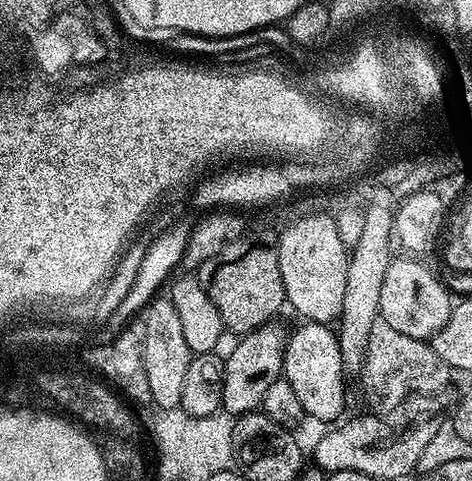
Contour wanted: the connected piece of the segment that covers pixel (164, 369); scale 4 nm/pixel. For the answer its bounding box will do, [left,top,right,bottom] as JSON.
[142,296,194,409]

